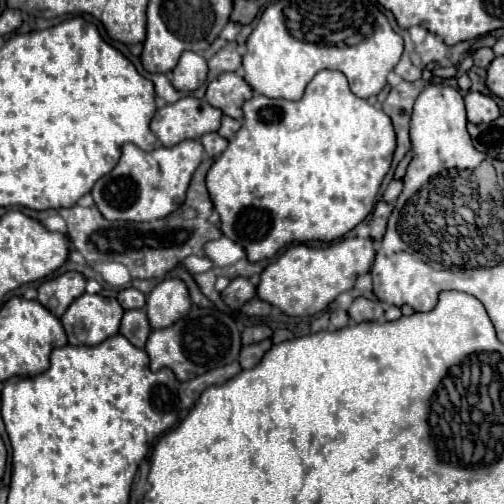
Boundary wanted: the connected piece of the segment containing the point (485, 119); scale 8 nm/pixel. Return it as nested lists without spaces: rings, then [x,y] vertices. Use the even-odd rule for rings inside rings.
[[[479,92],[465,94],[465,108],[467,108],[467,120],[471,124],[489,124],[501,114],[497,102],[491,96]]]

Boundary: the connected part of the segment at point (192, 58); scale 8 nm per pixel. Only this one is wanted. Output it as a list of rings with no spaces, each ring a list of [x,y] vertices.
[[[183,52],[177,66],[171,72],[171,84],[179,92],[197,90],[207,78],[207,62],[195,52]]]

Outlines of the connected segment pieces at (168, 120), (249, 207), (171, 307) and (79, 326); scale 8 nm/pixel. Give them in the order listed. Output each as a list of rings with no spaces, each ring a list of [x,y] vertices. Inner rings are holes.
[[[185,96],[175,104],[159,108],[151,120],[151,130],[163,146],[173,146],[181,140],[195,140],[203,134],[217,132],[221,116],[223,114],[207,102]]]
[[[321,70],[305,88],[301,100],[273,100],[255,94],[243,104],[243,126],[207,172],[207,192],[221,218],[221,232],[245,248],[249,262],[275,256],[291,242],[333,242],[355,228],[371,210],[387,174],[395,132],[389,116],[369,100],[357,98],[341,72]]]
[[[177,278],[163,280],[147,296],[147,316],[151,328],[167,328],[189,312],[191,300],[185,284]]]
[[[81,294],[71,302],[67,312],[61,316],[61,324],[67,332],[69,344],[101,344],[105,338],[119,332],[123,316],[121,304],[99,294]]]

